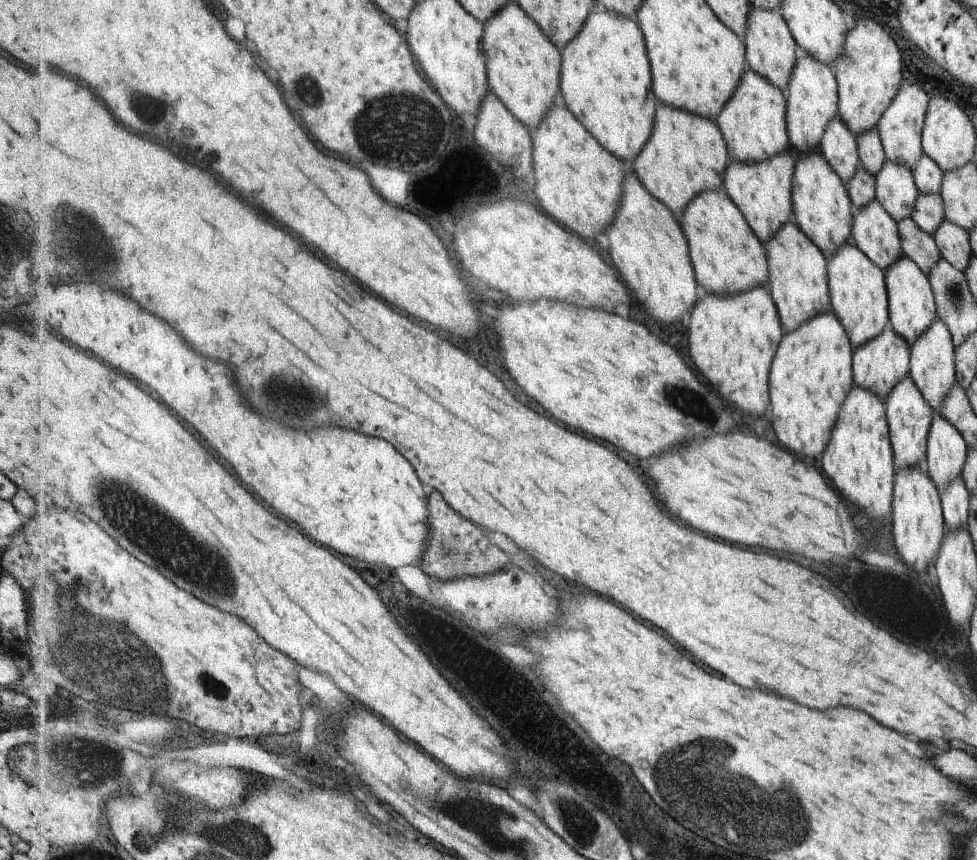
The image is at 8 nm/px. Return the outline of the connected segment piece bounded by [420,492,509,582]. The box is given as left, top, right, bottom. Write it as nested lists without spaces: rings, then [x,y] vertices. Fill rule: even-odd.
[[[439,492],[431,494],[429,508],[431,508],[428,510],[431,532],[420,565],[425,574],[449,582],[472,576],[487,576],[507,568],[505,564],[509,562],[509,556],[497,544],[493,544],[479,526],[475,526],[471,520],[455,512]]]

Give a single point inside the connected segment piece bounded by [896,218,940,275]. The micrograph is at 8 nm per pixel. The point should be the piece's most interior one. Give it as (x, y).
(920, 247)

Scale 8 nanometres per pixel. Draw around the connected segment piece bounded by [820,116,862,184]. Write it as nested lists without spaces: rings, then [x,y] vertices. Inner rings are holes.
[[[840,116],[827,126],[820,152],[846,184],[862,165],[857,136]]]

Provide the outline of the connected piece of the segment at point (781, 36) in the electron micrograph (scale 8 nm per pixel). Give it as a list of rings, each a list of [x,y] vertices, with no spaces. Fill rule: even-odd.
[[[754,6],[752,13],[749,14],[744,43],[747,50],[748,68],[785,90],[790,85],[791,74],[793,74],[793,68],[797,66],[797,59],[801,51],[782,11],[763,10]]]

